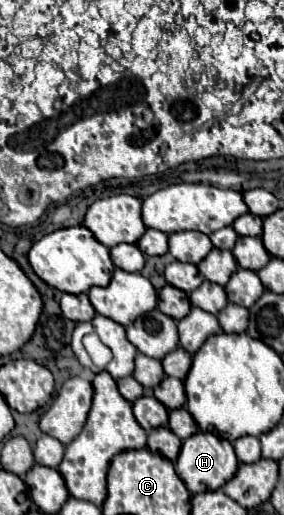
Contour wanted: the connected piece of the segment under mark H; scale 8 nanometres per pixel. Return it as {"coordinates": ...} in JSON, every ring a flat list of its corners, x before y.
{"coordinates":[[195,433,183,441,175,467,177,467,177,475,183,479,187,489,195,495,195,493,203,493,203,491,221,489,235,475,239,461,227,439,219,439,213,433]]}

